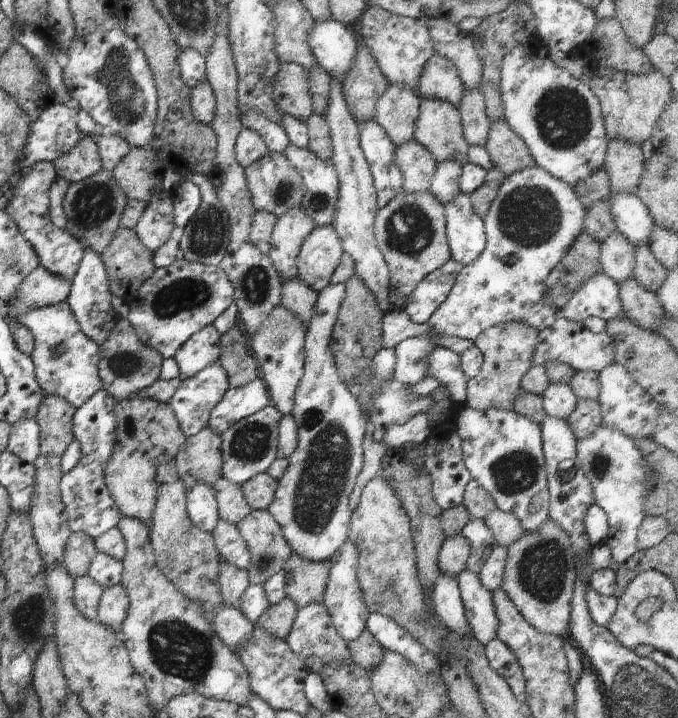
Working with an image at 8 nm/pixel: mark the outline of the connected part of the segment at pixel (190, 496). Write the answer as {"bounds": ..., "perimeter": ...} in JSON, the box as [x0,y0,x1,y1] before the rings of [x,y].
{"bounds":[185,484,221,533],"perimeter":[[[197,484],[188,489],[185,495],[190,520],[198,528],[211,533],[221,519],[212,486]]]}

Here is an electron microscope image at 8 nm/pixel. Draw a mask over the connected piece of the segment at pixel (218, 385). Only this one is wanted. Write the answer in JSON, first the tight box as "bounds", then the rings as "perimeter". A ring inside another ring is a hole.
{"bounds":[168,363,230,437],"perimeter":[[[219,363],[207,366],[197,375],[184,379],[174,396],[168,404],[172,407],[175,417],[179,422],[181,431],[186,437],[191,437],[200,432],[204,427],[208,427],[208,421],[212,409],[224,398],[224,393],[230,389],[227,372]]]}

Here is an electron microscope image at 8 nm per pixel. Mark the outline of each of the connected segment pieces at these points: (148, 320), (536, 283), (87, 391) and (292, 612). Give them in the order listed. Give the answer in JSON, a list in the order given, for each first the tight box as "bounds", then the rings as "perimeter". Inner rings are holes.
[{"bounds":[123,257,234,359],"perimeter":[[[180,257],[166,268],[155,269],[154,274],[145,280],[135,292],[123,296],[129,307],[127,319],[134,327],[140,342],[148,344],[160,352],[163,359],[173,358],[176,351],[193,335],[204,327],[210,326],[232,303],[234,303],[234,287],[226,273],[214,265],[191,263]]]},{"bounds":[427,167,586,340],"perimeter":[[[542,167],[522,169],[505,177],[496,198],[483,218],[484,250],[476,260],[462,267],[446,300],[428,319],[427,323],[433,332],[440,337],[474,340],[484,332],[484,329],[508,321],[529,324],[538,332],[552,326],[560,313],[544,300],[545,280],[551,270],[568,254],[577,238],[585,232],[586,211],[573,186],[548,174]]]},{"bounds":[14,301,102,408],"perimeter":[[[66,301],[41,309],[32,308],[14,318],[15,324],[24,325],[33,334],[35,347],[31,357],[36,380],[44,394],[62,397],[74,408],[80,408],[93,394],[102,390],[98,370],[98,361],[101,359],[99,346],[83,334]],[[60,345],[64,346],[65,352],[59,354],[54,350]]]},{"bounds":[254,597,298,640],"perimeter":[[[286,597],[280,604],[270,605],[254,626],[264,629],[270,636],[285,640],[290,634],[298,609],[294,601]]]}]

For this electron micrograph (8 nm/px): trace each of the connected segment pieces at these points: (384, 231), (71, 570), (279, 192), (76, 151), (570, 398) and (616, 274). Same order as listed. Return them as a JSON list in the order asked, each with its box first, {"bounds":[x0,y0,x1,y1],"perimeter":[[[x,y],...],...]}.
[{"bounds":[374,192,451,309],"perimeter":[[[402,192],[384,208],[377,210],[374,223],[375,243],[389,268],[390,288],[388,300],[392,308],[403,309],[406,298],[436,269],[451,260],[445,233],[443,204],[432,193]]]},{"bounds":[63,532,98,578],"perimeter":[[[75,532],[68,538],[63,565],[70,576],[80,578],[88,575],[89,566],[98,552],[95,540],[85,532]]]},{"bounds":[245,150,307,218],"perimeter":[[[269,150],[264,158],[245,168],[245,177],[254,210],[272,213],[276,218],[281,217],[293,206],[300,206],[307,193],[301,176],[284,153]]]},{"bounds":[53,134,103,184],"perimeter":[[[86,134],[73,149],[58,157],[53,163],[57,176],[70,184],[80,182],[103,169],[95,136]]]},{"bounds":[542,383,579,421],"perimeter":[[[550,383],[542,396],[543,407],[548,415],[566,421],[575,411],[579,398],[574,391],[563,384]]]},{"bounds":[600,230,635,284],"perimeter":[[[618,230],[601,243],[600,262],[603,272],[618,284],[633,276],[635,248]]]}]

